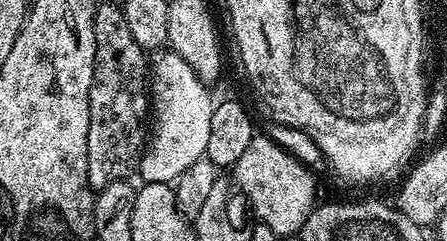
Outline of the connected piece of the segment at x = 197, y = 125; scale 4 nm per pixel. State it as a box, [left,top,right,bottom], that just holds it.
[137,50,215,184]

